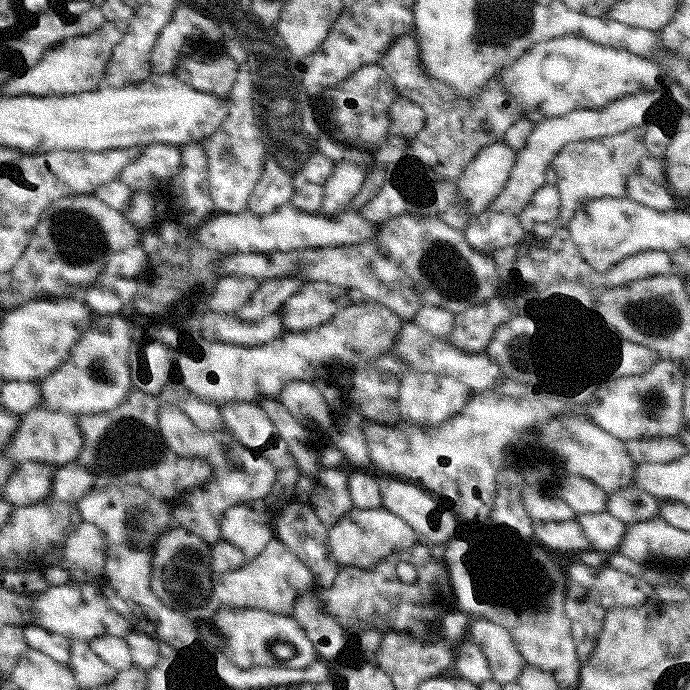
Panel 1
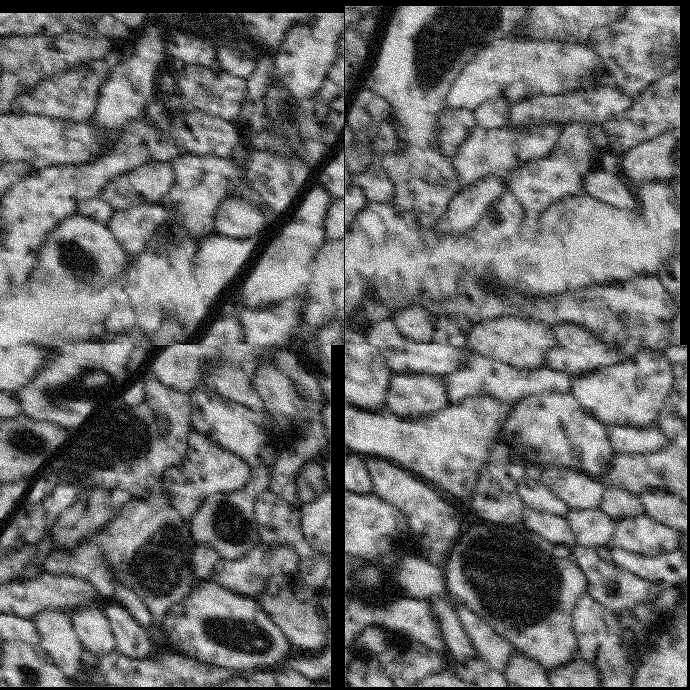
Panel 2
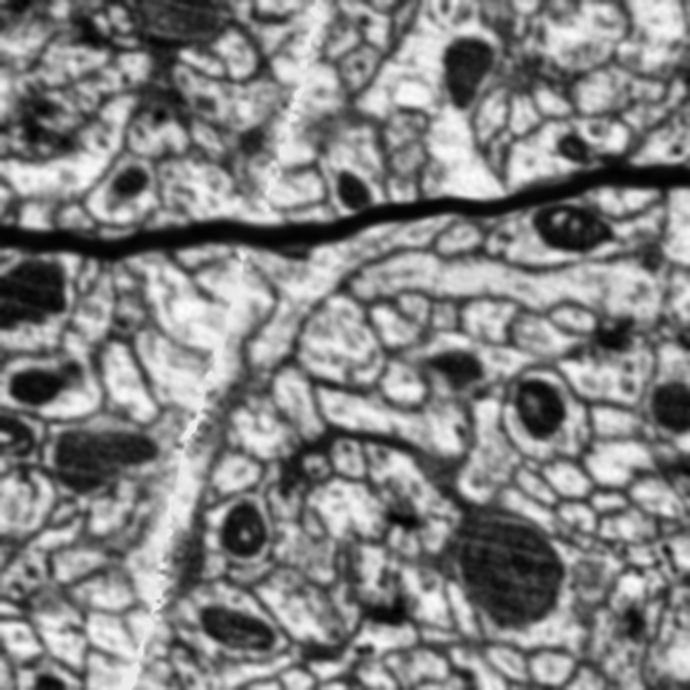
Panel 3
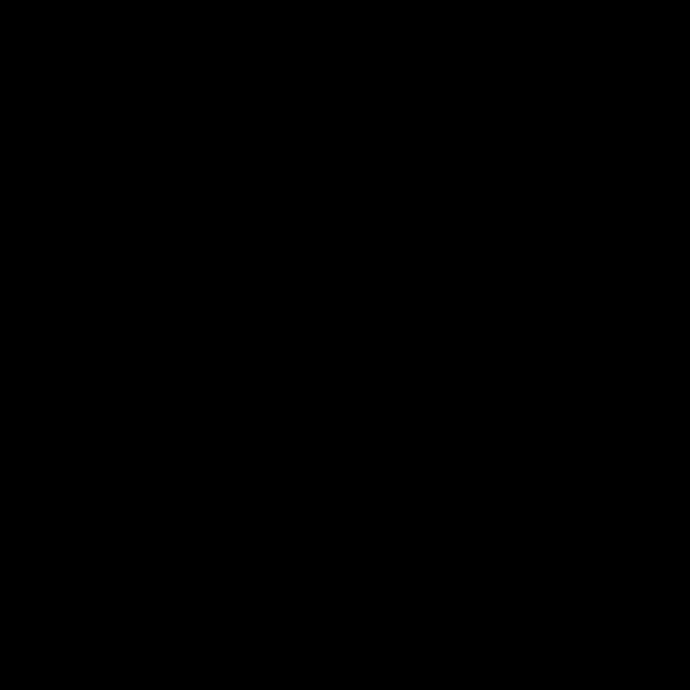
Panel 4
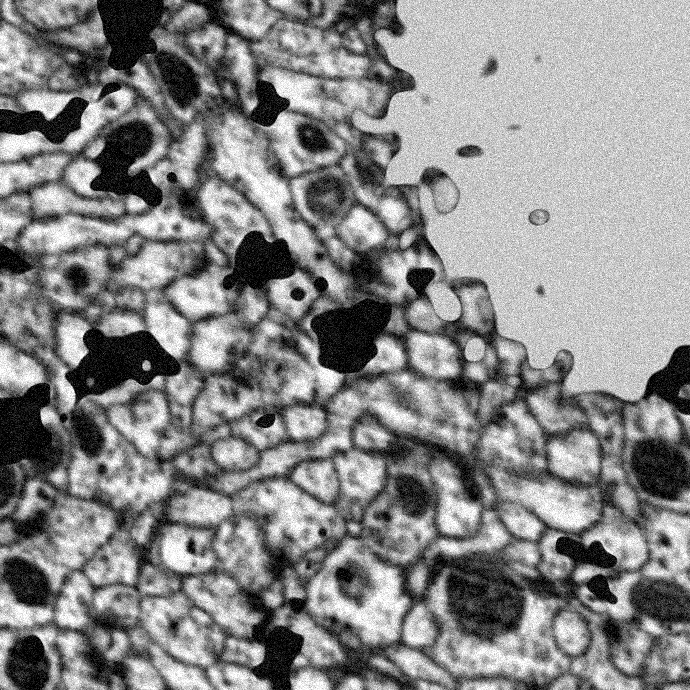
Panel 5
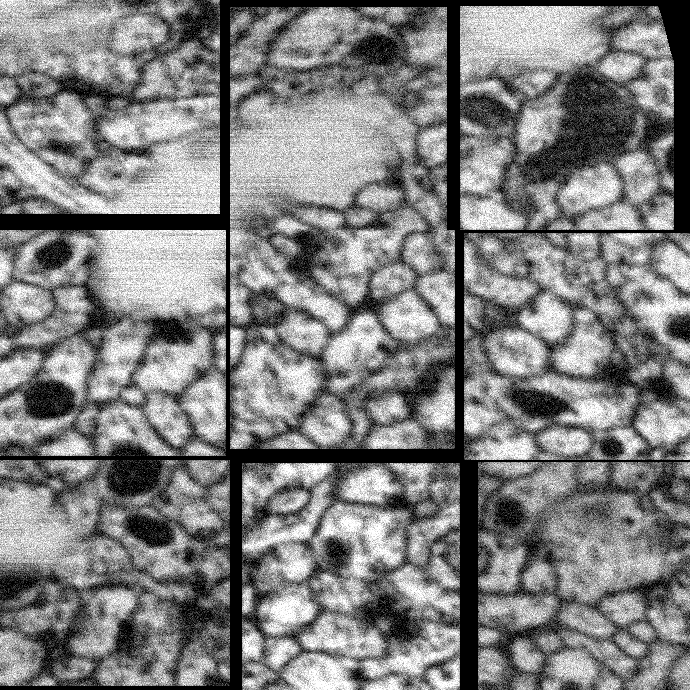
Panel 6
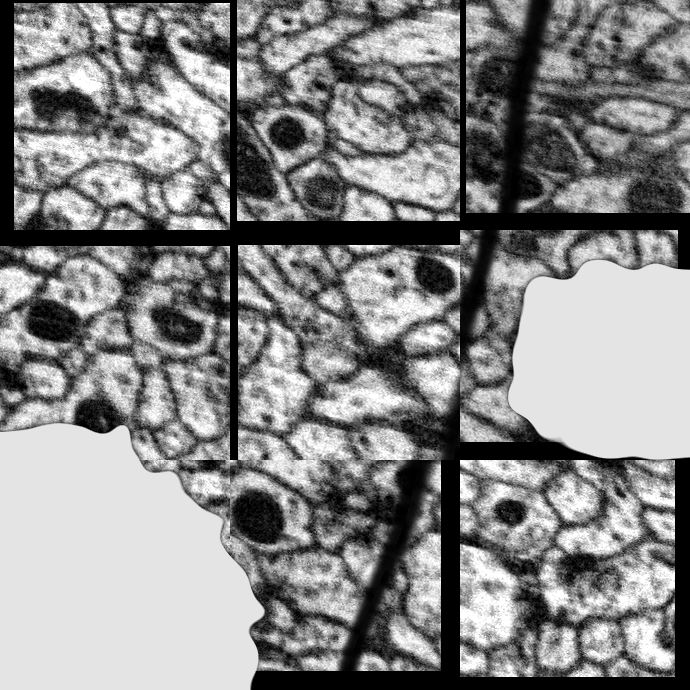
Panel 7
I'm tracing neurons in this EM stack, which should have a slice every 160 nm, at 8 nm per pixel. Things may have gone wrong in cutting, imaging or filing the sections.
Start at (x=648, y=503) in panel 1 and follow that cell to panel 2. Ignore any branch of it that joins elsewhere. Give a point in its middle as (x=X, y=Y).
(x=618, y=503)

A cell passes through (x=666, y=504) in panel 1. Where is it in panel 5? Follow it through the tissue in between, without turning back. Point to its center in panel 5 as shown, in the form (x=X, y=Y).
(x=616, y=541)

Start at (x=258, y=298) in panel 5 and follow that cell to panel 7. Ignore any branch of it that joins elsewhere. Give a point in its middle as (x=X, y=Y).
(x=247, y=330)

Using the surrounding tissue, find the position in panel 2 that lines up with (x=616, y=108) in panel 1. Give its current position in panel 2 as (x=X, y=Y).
(x=588, y=108)

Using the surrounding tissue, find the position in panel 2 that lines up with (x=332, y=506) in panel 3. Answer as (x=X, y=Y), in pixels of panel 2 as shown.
(x=316, y=514)

